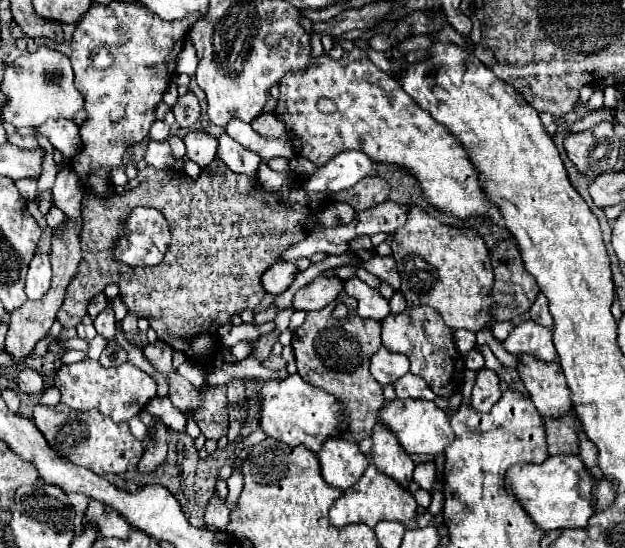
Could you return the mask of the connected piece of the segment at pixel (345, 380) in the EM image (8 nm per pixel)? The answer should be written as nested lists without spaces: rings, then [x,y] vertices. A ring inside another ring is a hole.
[[[308,312],[304,324],[292,334],[292,348],[294,348],[294,358],[296,358],[296,366],[298,366],[298,374],[302,376],[304,382],[326,390],[328,394],[332,394],[340,404],[346,404],[346,420],[348,420],[348,428],[344,432],[344,438],[354,440],[356,444],[362,438],[368,438],[374,424],[376,424],[376,412],[380,408],[380,404],[384,402],[382,396],[382,384],[378,384],[370,372],[368,372],[368,358],[370,354],[374,354],[382,344],[380,344],[380,322],[376,320],[366,320],[360,318],[356,312],[352,312],[348,316],[346,322],[338,324],[332,316],[332,312]]]

